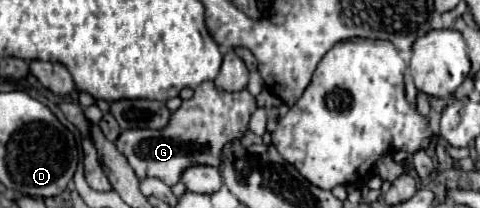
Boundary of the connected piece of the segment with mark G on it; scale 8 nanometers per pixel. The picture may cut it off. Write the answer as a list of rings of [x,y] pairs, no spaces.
[[[205,81],[195,89],[195,95],[189,101],[181,103],[181,107],[173,113],[173,123],[169,123],[165,131],[127,129],[121,131],[115,145],[127,157],[139,179],[157,177],[167,185],[175,185],[181,177],[181,171],[189,165],[217,167],[221,163],[223,145],[247,131],[247,123],[253,111],[255,97],[247,89],[227,93],[217,89],[213,81]]]

